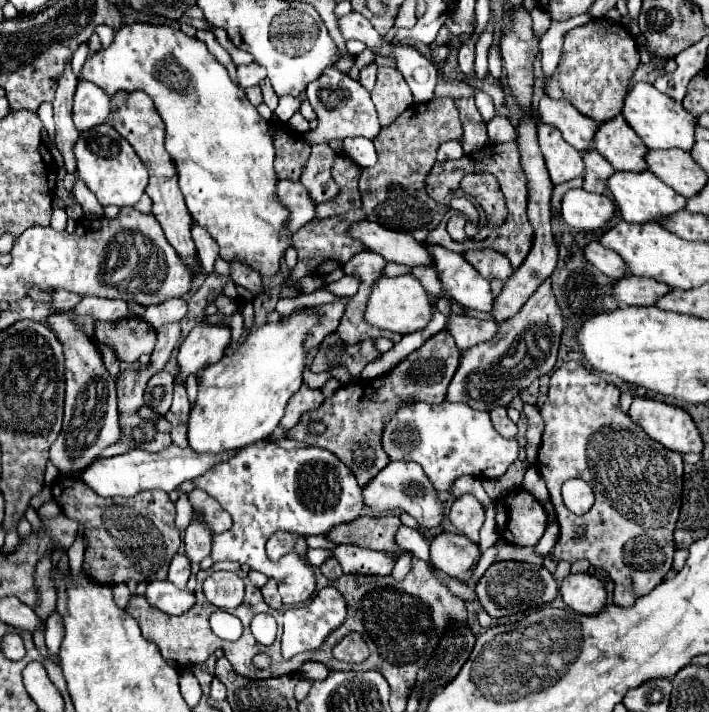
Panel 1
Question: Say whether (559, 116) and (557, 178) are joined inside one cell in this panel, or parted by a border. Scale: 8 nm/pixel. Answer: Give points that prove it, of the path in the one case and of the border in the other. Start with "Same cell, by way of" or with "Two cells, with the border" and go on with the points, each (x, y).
Two cells, with the border (539, 122), (558, 128), (562, 133), (563, 139), (581, 153)

